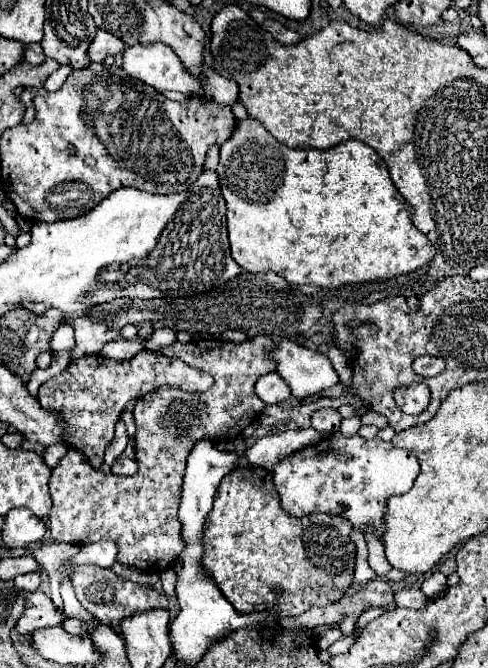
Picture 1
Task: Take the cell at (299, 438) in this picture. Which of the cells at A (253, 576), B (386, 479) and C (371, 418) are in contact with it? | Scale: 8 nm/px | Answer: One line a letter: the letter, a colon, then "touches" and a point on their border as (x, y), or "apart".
A: touches (261, 467)
B: touches (298, 450)
C: apart

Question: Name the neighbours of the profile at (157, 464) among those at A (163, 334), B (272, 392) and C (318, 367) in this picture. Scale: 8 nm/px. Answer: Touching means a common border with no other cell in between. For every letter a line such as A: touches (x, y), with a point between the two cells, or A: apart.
A: touches (166, 345)
B: touches (254, 387)
C: touches (272, 354)

